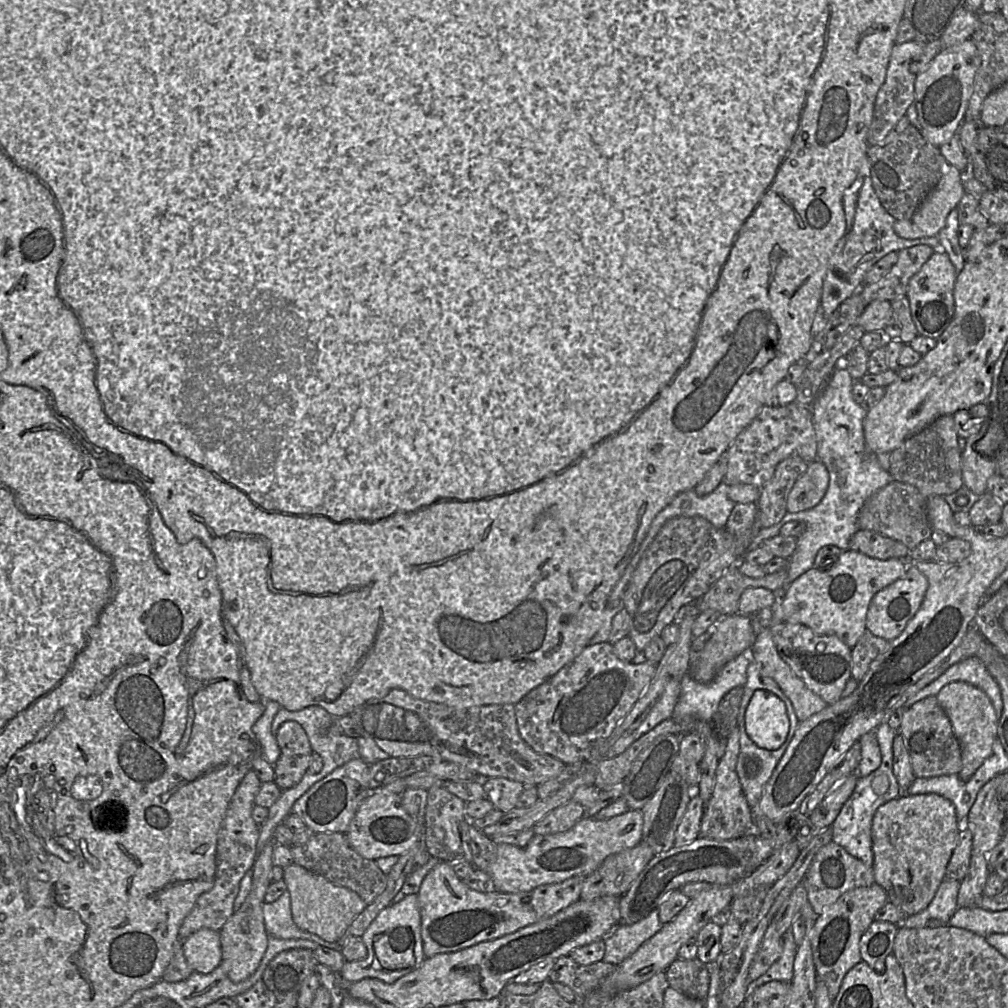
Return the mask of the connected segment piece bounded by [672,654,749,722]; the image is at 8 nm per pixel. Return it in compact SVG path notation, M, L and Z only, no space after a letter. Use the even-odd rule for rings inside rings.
M740 654L729 661L709 683L700 683L687 672L680 681L681 693L674 708L675 721L697 719L711 722L721 699L747 681L748 656Z

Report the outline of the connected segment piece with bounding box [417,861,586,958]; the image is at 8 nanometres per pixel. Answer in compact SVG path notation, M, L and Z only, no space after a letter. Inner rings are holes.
M440 861L425 877L417 893L423 952L429 958L459 951L547 919L580 900L585 878L574 876L560 883L538 886L529 892L482 893L469 888L456 875L452 864Z

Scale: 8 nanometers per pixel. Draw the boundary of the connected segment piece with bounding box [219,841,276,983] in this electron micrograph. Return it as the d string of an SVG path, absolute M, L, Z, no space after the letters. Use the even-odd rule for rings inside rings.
M271 841L258 853L252 867L252 889L240 909L228 919L219 931L222 949L221 963L225 964L226 974L235 983L247 979L256 971L267 949L269 935L265 930L263 904L270 884L269 874L273 867L275 845L276 843Z

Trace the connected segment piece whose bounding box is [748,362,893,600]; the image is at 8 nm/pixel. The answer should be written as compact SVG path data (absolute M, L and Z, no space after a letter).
M841 362L811 405L818 443L817 459L829 472L829 485L824 497L815 507L797 513L787 512L775 525L760 529L748 547L748 551L754 550L765 540L779 535L781 527L787 522L801 521L806 524L806 531L797 538L795 551L788 559L786 587L774 591L777 600L783 600L787 587L813 568L820 548L827 545L837 546L842 551L849 548L852 535L859 530L858 513L863 503L875 491L893 481L890 472L880 466L877 454L870 451L865 443L864 420L867 408L854 400L852 394L854 381Z

